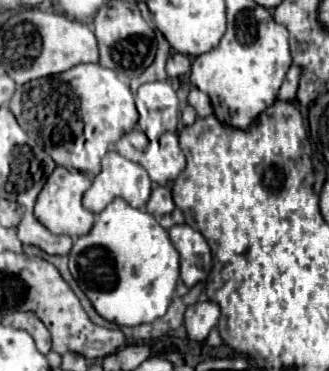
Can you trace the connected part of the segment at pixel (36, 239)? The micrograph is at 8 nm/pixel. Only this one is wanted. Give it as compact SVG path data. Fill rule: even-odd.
M24 210L24 216L18 224L18 240L22 244L32 244L42 248L48 254L68 254L72 248L70 236L56 236L46 226L42 226L34 212Z

